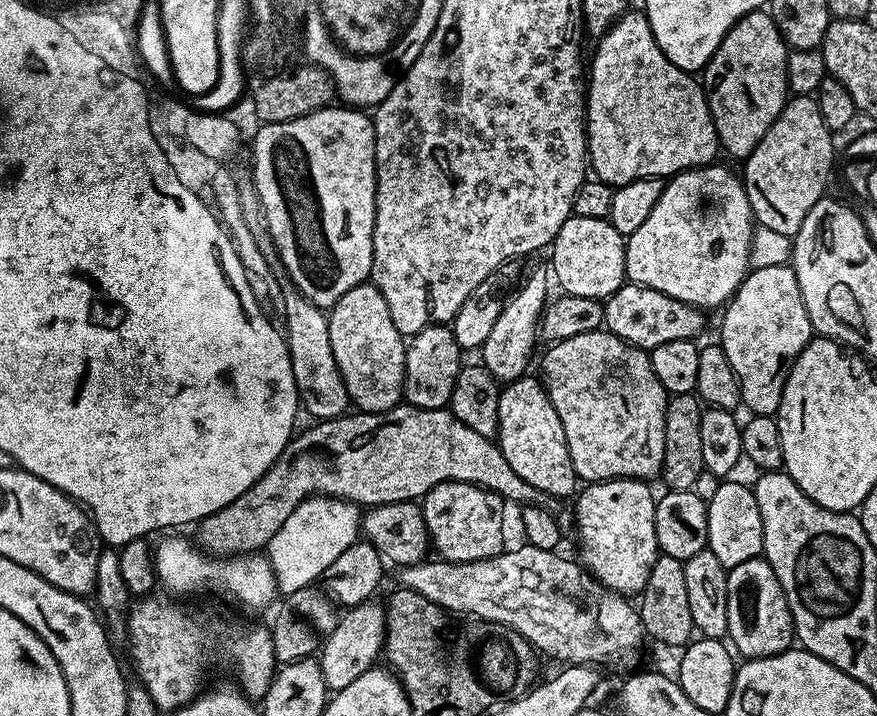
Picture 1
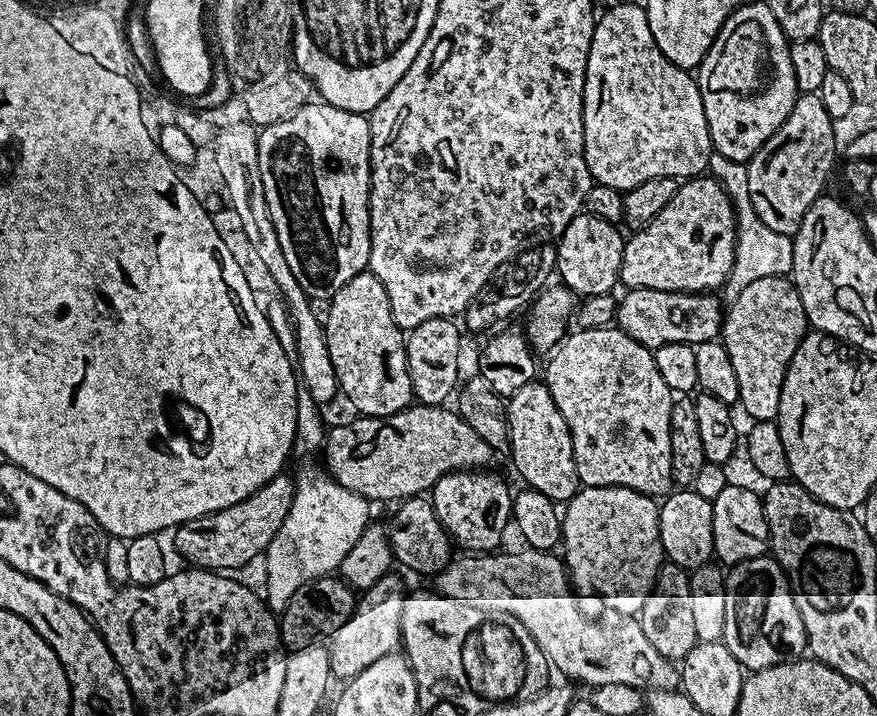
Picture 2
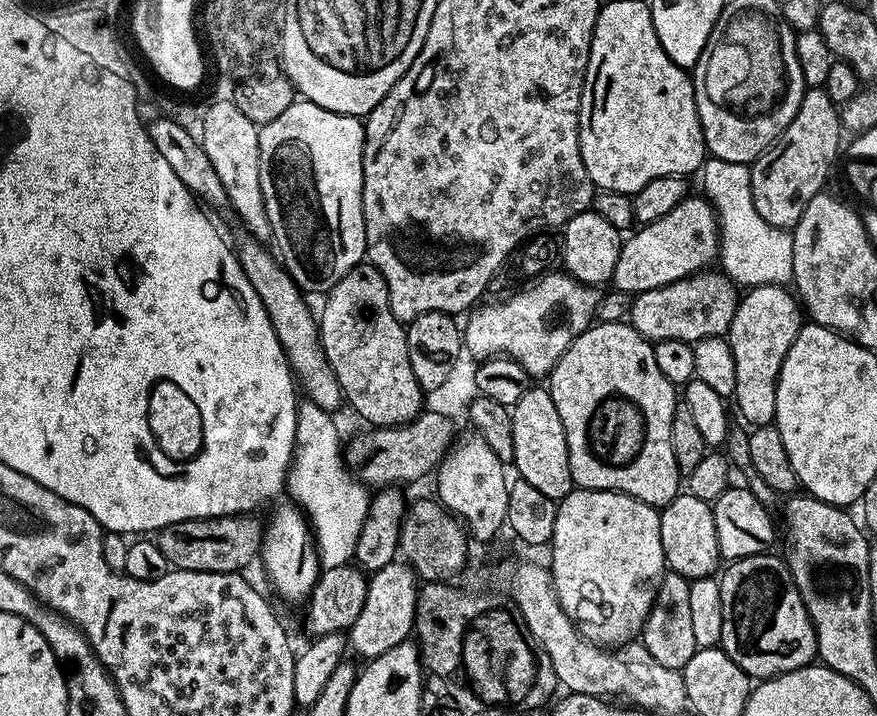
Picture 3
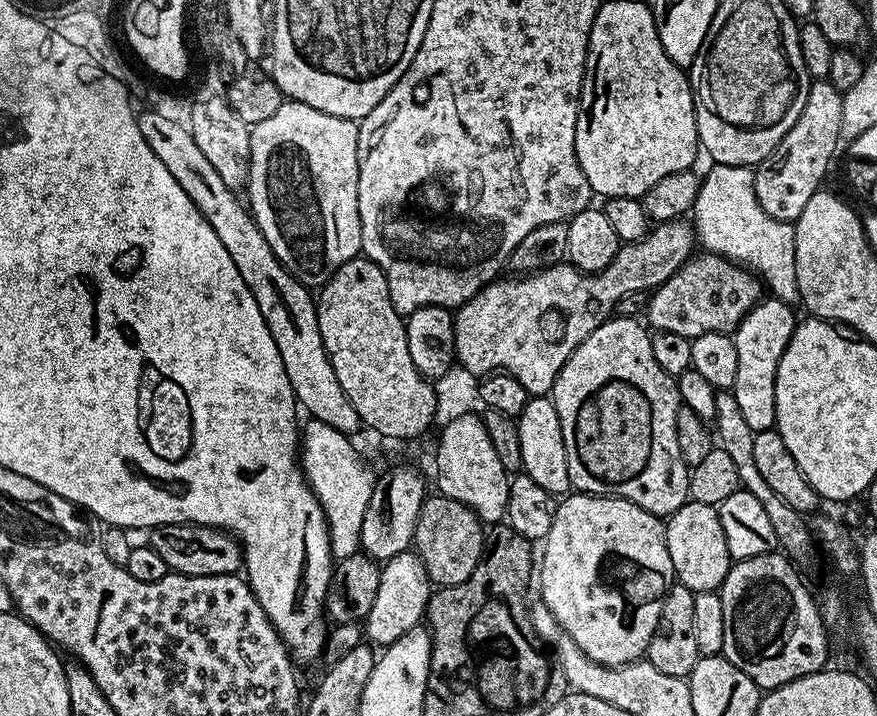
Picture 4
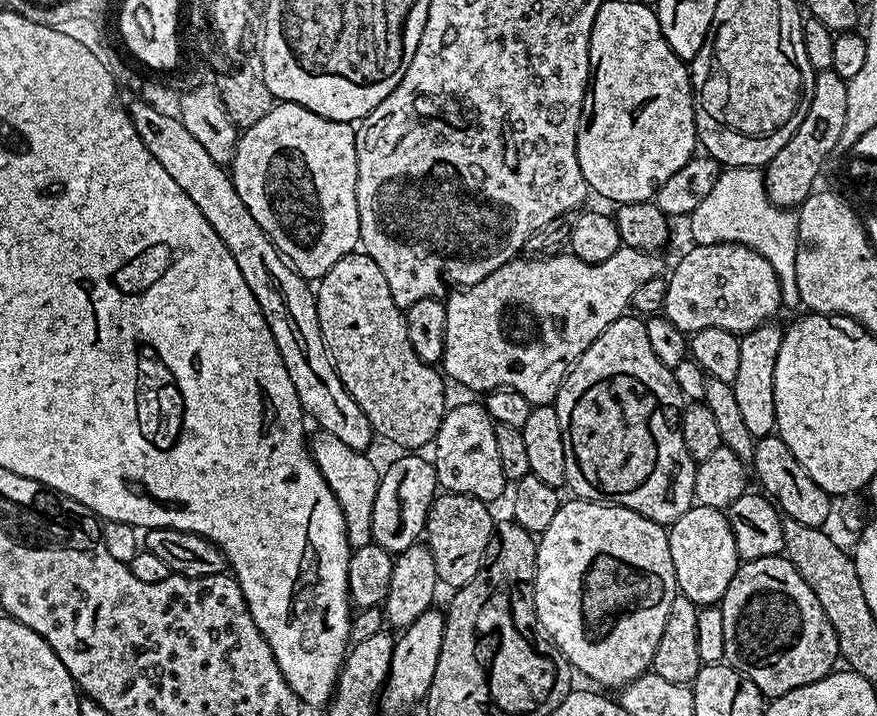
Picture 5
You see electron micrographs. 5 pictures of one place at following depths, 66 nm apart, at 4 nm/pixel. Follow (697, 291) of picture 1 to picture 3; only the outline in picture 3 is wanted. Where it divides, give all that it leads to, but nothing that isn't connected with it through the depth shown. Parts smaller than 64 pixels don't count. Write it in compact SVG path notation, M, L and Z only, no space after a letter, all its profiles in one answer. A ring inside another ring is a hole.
M700 194L685 196L674 210L670 210L670 214L662 214L662 218L637 227L632 234L629 240L627 237L621 243L618 266L611 279L616 290L631 294L695 276L697 272L705 271L720 251L720 225L716 222L716 211Z

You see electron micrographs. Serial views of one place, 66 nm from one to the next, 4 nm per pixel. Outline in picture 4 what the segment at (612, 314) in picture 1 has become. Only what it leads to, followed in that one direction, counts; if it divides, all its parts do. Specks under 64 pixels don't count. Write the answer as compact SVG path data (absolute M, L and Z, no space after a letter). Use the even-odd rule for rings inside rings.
M701 251L693 254L665 284L647 297L646 324L656 332L682 334L689 338L711 332L731 333L761 296L762 281L755 272L724 256Z

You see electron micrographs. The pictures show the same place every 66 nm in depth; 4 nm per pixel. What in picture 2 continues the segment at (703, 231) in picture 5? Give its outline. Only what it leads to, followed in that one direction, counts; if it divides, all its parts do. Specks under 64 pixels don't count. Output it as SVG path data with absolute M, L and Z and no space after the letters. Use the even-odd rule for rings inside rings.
M713 151L708 172L726 190L732 200L732 209L736 211L736 249L734 262L726 281L729 293L735 294L746 290L750 282L758 282L758 278L774 278L788 276L794 266L793 237L778 234L778 230L770 230L758 214L754 214L754 206L750 202L750 178L748 177L747 163L739 164L722 154Z

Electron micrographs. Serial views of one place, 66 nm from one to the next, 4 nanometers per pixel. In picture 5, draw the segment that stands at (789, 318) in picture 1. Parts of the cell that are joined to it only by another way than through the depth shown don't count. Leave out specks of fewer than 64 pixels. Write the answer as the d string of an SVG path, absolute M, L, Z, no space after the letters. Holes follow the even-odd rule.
M769 322L758 325L754 330L740 336L742 346L738 378L732 388L739 412L750 434L755 438L770 436L776 432L776 411L774 410L774 362L778 362L778 350L782 346L784 333L781 325Z

